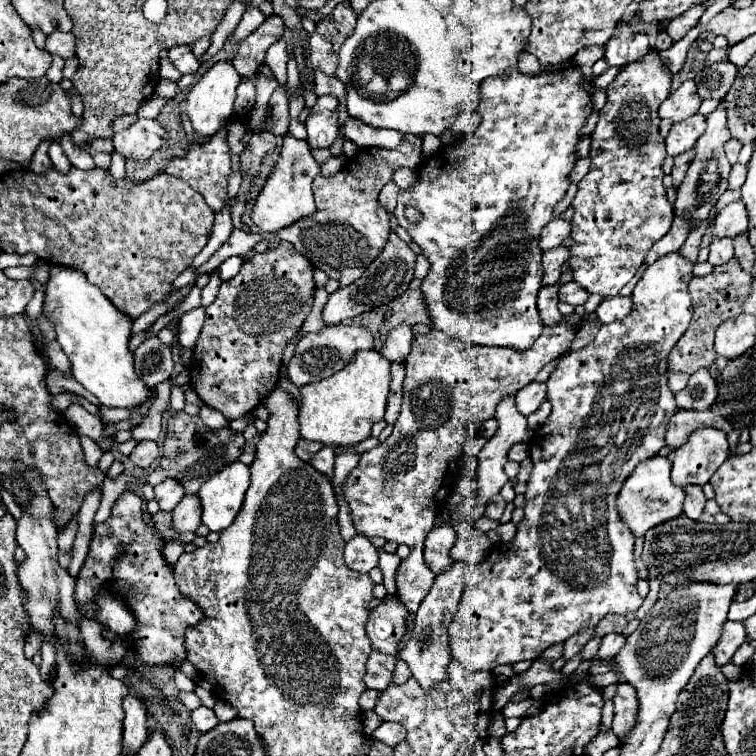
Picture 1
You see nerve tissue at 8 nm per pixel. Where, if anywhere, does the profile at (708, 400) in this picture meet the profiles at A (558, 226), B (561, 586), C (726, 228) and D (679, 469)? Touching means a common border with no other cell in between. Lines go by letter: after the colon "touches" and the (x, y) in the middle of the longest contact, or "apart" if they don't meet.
A: apart
B: touches (675, 401)
C: apart
D: apart

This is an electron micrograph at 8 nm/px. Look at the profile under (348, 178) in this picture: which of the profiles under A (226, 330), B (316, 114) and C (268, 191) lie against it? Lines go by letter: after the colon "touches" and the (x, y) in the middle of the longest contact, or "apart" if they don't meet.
A: touches (299, 252)
B: apart
C: touches (305, 215)

